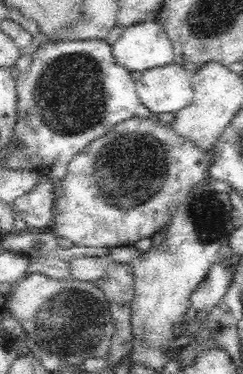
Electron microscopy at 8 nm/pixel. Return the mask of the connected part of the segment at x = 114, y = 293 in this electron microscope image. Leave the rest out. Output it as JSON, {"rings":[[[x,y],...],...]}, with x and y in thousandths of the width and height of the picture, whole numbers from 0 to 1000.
{"rings":[[[457,698],[420,738],[391,759],[428,783],[436,805],[486,818],[535,813],[551,791],[543,703]]]}

